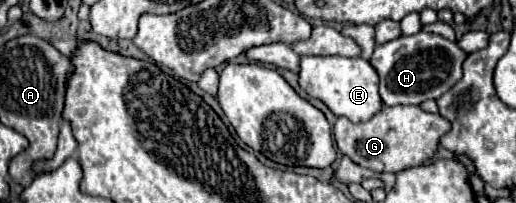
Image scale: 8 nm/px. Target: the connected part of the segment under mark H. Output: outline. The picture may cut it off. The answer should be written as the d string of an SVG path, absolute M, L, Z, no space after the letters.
M419 31L411 37L397 37L389 43L377 45L371 65L381 77L379 93L385 105L421 105L427 99L439 99L461 79L461 65L467 53L449 39Z

